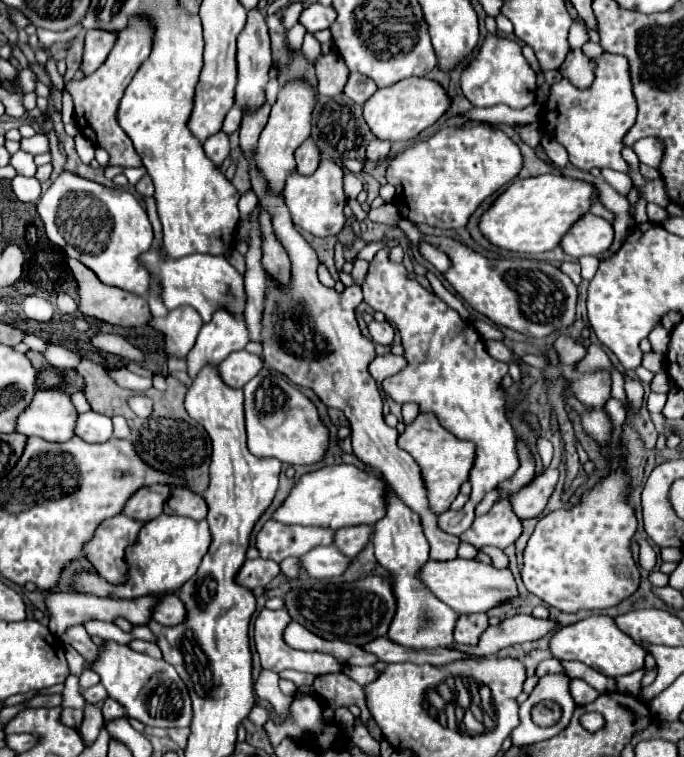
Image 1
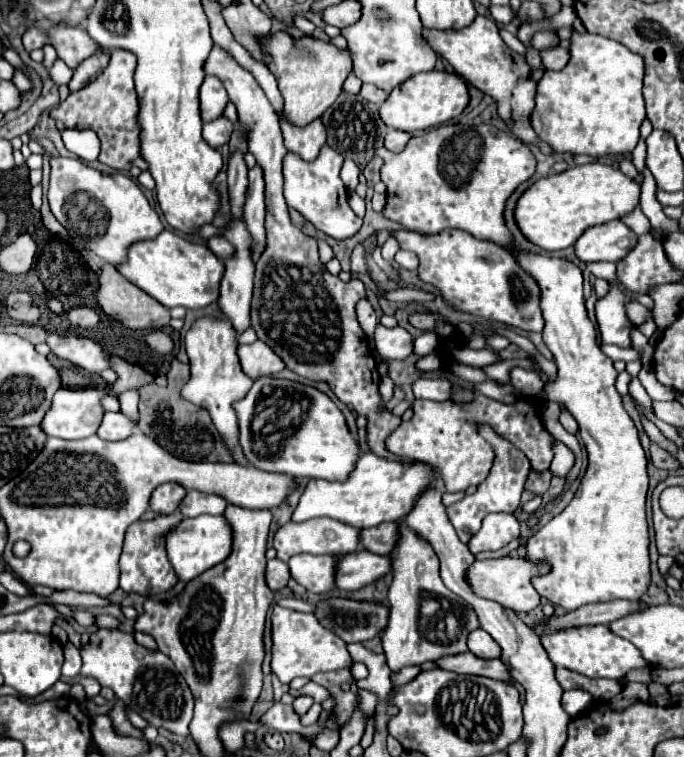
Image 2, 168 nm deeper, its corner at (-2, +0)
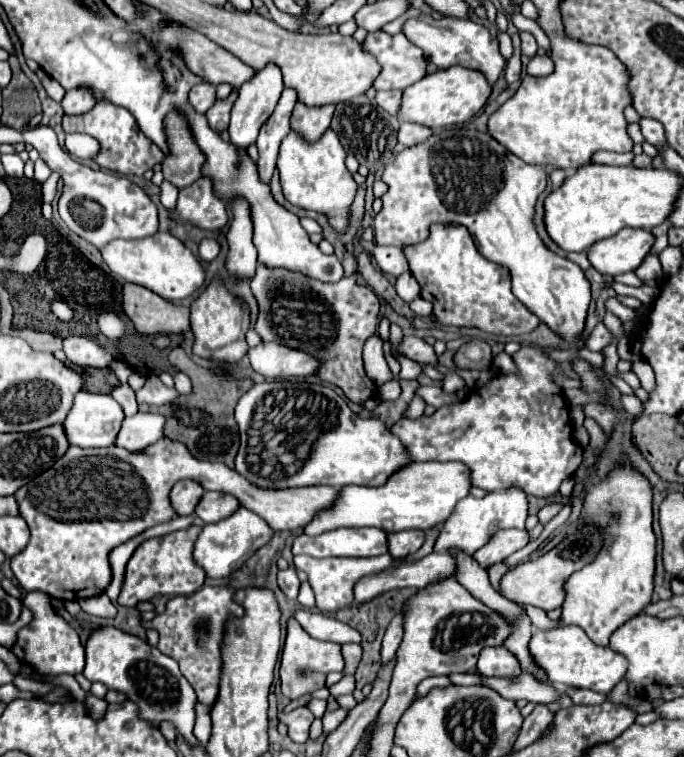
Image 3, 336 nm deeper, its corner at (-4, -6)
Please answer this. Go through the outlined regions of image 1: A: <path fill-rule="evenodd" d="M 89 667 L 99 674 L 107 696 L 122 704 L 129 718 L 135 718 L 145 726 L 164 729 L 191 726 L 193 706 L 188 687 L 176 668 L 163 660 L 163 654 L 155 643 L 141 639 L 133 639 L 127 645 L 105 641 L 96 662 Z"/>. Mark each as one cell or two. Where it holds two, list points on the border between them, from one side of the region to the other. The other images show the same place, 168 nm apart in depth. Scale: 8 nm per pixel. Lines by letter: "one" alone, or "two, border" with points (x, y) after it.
A: two, border (126, 647), (136, 652), (162, 659)

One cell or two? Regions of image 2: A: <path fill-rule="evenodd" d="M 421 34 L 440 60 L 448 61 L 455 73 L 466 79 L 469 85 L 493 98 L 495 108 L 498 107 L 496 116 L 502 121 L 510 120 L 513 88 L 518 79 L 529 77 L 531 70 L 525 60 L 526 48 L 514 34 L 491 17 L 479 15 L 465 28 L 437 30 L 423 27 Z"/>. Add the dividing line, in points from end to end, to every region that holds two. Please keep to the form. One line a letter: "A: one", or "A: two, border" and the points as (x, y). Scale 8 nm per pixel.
A: two, border (500, 26), (498, 32), (501, 39), (517, 53), (524, 55)

